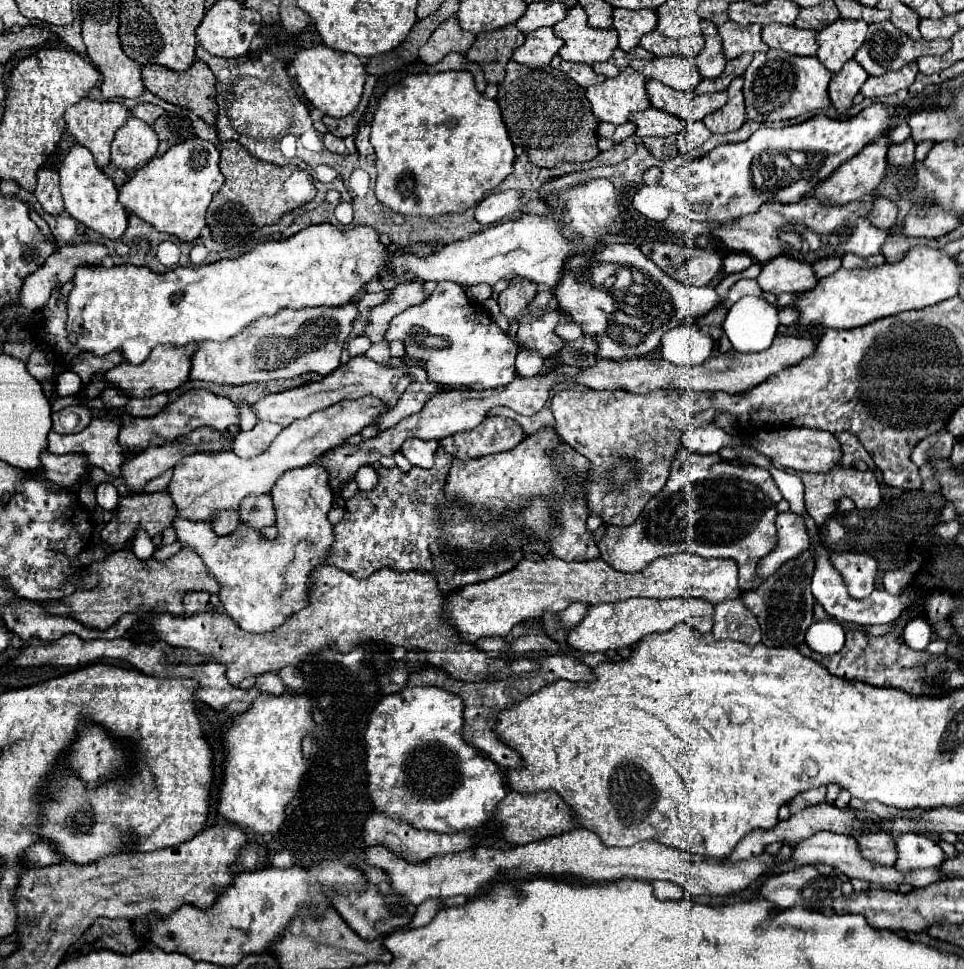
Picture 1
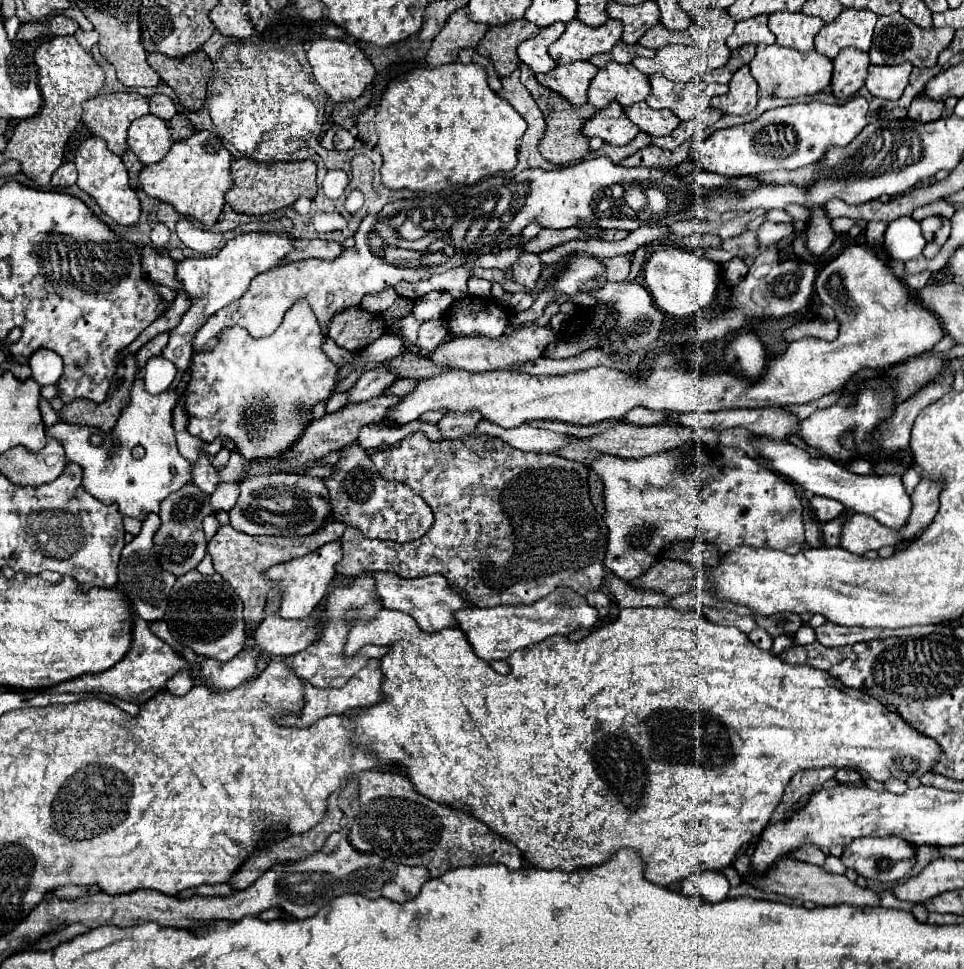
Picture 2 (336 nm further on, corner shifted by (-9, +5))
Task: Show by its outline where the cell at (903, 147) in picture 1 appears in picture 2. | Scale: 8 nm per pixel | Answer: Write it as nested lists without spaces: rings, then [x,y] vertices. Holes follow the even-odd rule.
[[[919,93],[913,99],[907,117],[915,119],[915,121],[929,123],[929,121],[937,121],[943,115],[943,109],[945,109],[943,101],[935,101],[935,99],[929,99],[925,93]]]

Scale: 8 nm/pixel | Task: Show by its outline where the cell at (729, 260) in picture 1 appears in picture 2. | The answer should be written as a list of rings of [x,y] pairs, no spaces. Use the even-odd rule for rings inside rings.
[[[765,221],[757,229],[757,239],[759,239],[761,247],[769,247],[775,241],[779,241],[783,237],[789,237],[789,235],[793,235],[793,225],[789,225],[789,223],[771,223],[771,221]]]

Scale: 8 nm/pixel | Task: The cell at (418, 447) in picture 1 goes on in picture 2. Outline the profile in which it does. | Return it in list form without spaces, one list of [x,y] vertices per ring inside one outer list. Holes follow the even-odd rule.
[[[471,411],[471,415],[443,415],[443,419],[437,423],[441,433],[447,439],[459,439],[471,435],[481,415],[477,411]]]

